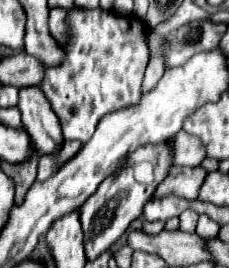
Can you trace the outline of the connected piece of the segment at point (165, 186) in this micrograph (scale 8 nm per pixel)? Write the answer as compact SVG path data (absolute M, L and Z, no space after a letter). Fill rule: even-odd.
M173 165L171 173L157 185L153 199L165 197L165 195L177 195L185 199L197 199L197 191L205 179L207 171L203 167L179 167Z

